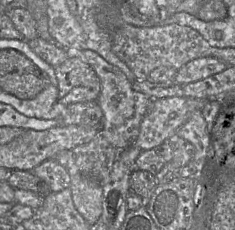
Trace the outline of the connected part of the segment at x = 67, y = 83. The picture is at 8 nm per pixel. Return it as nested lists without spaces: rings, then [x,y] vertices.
[[[70,54],[66,61],[55,67],[60,103],[97,101],[101,83],[95,71],[78,55]]]

